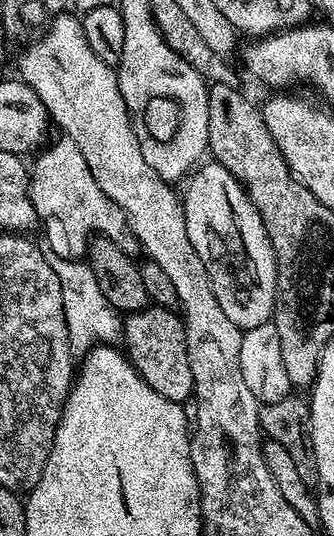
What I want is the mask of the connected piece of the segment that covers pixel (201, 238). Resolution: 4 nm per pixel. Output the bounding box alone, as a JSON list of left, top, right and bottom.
[183,163,277,331]

